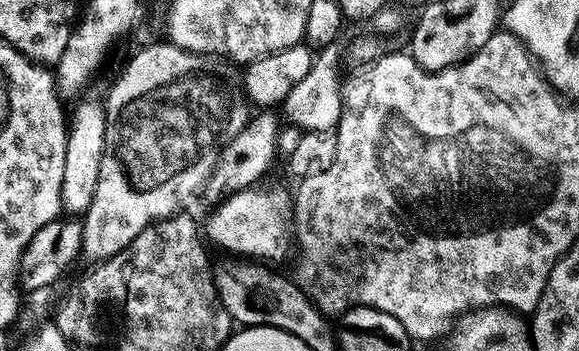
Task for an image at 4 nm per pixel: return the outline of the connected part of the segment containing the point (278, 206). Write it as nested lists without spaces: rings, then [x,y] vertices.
[[[253,185],[244,187],[241,191],[234,191],[219,204],[220,207],[208,219],[208,224],[203,224],[202,231],[208,234],[212,243],[217,243],[224,251],[233,251],[236,255],[249,255],[252,261],[273,261],[285,249],[284,244],[291,246],[288,242],[286,230],[294,212],[294,199],[280,187],[264,187],[265,185]]]

